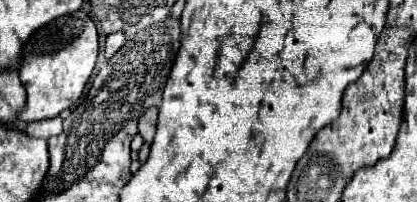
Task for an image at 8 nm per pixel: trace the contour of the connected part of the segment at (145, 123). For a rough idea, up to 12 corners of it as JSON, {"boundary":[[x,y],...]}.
{"boundary":[[158,107],[146,109],[138,119],[138,133],[152,141],[156,133]]}

